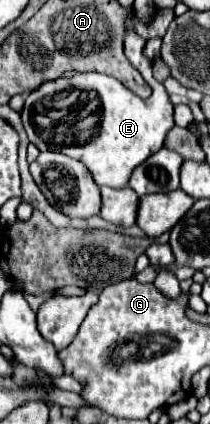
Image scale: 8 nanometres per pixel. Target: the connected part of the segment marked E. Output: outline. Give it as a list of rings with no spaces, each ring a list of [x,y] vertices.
[[[126,20],[124,53],[152,88],[152,96],[142,100],[122,82],[106,74],[86,72],[72,78],[56,78],[32,90],[22,108],[22,126],[28,140],[40,152],[60,152],[84,162],[98,186],[126,188],[134,166],[164,146],[168,130],[174,126],[174,106],[162,86],[152,76],[152,62],[144,56],[146,40],[134,32],[134,22]]]

